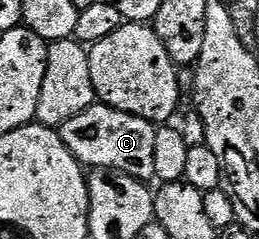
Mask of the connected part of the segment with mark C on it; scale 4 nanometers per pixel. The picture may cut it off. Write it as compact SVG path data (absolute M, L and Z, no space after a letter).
M97 101L86 110L71 115L60 124L58 130L72 156L89 168L125 171L127 175L145 181L151 180L156 174L154 169L156 127L150 119L119 111Z

